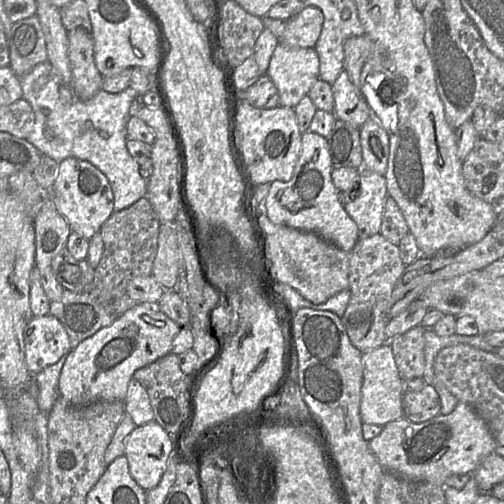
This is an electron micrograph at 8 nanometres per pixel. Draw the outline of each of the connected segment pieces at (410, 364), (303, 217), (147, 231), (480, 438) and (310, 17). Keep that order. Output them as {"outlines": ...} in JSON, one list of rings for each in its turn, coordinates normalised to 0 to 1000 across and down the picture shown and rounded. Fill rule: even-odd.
{"outlines":[[[[831,645],[772,677],[792,744],[804,758],[841,744],[843,655]]],[[[607,260],[597,270],[597,302],[569,361],[544,359],[526,393],[526,417],[534,437],[591,456],[621,460],[659,480],[685,500],[696,500],[714,474],[706,442],[687,421],[665,373],[649,276]]],[[[290,391],[246,417],[224,421],[202,444],[196,460],[206,498],[188,532],[187,571],[177,579],[127,573],[123,589],[99,603],[97,623],[125,645],[141,690],[224,641],[230,633],[228,599],[252,583],[252,565],[262,554],[302,548],[317,450],[319,442]]],[[[915,798],[893,821],[871,821],[843,837],[821,839],[804,827],[776,835],[758,849],[748,867],[730,875],[730,883],[766,935],[813,952],[851,956],[883,966],[885,952],[899,942],[937,940],[956,913],[980,897],[988,885],[962,835],[931,802]]],[[[611,12],[567,42],[554,85],[595,95],[623,95],[639,58],[643,30],[625,12]]]]}

